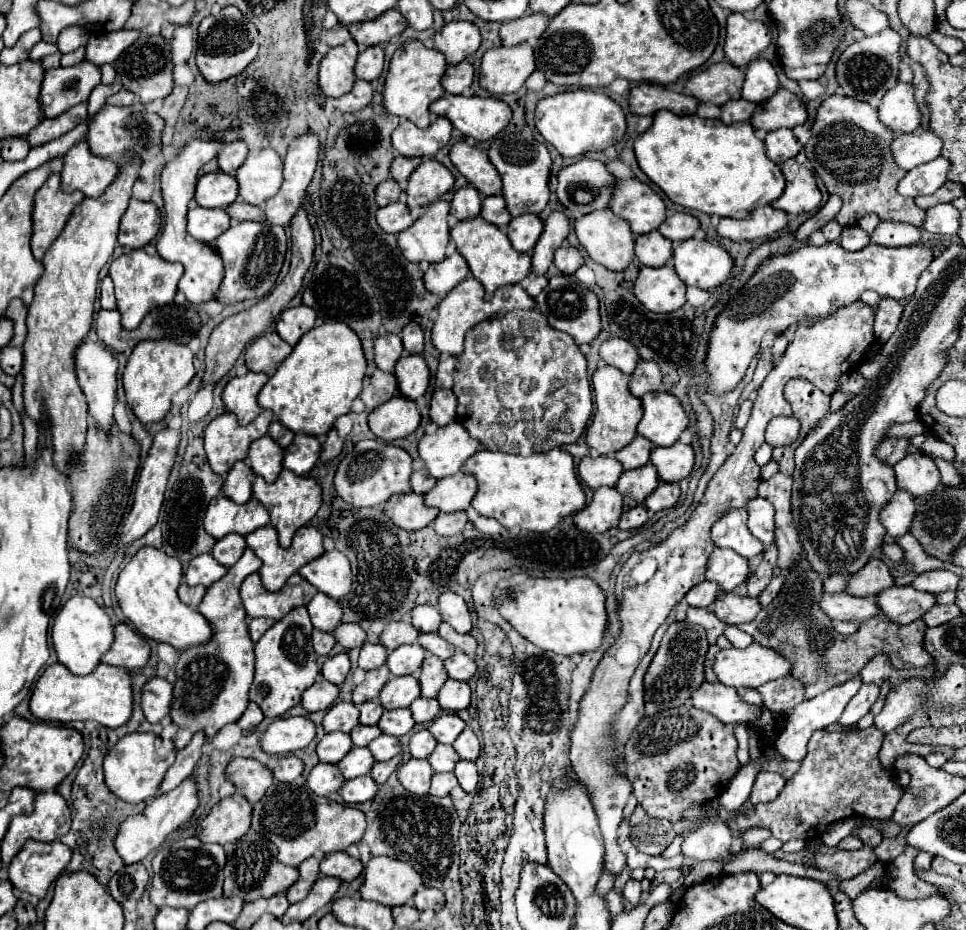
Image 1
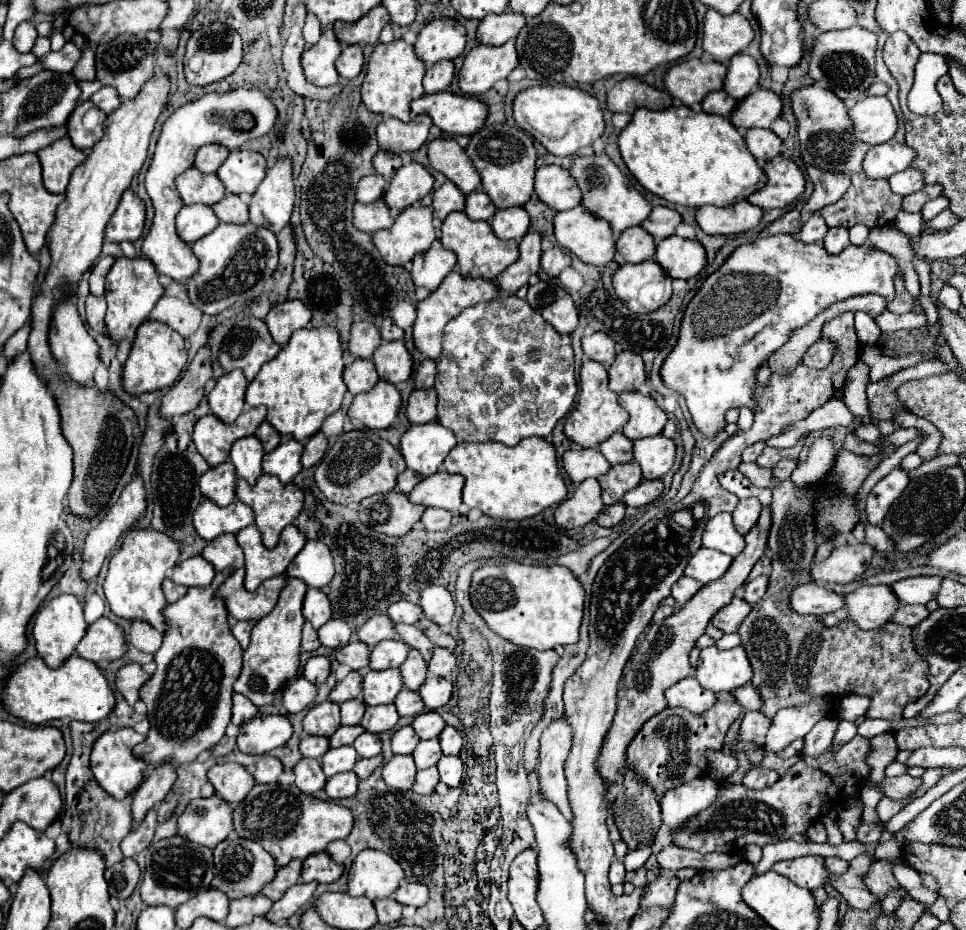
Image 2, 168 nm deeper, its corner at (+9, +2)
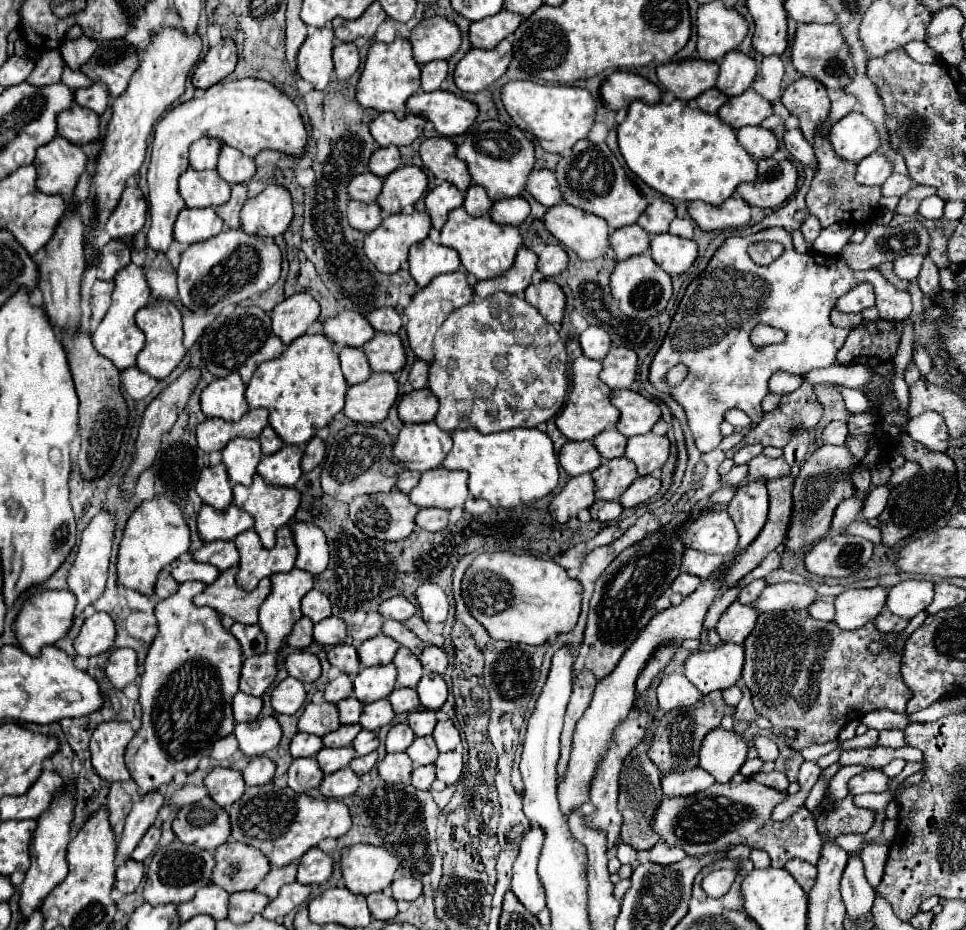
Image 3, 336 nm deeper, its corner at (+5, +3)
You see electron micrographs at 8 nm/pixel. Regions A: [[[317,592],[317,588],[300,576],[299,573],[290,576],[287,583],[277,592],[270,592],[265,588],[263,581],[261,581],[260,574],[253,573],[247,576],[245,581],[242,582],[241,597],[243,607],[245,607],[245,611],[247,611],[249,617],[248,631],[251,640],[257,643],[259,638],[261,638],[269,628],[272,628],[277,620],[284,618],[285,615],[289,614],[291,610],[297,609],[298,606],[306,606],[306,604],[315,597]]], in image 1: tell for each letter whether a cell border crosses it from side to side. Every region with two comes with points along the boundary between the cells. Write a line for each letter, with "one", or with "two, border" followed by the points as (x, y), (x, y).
A: two, border (249, 618), (268, 617), (276, 620)

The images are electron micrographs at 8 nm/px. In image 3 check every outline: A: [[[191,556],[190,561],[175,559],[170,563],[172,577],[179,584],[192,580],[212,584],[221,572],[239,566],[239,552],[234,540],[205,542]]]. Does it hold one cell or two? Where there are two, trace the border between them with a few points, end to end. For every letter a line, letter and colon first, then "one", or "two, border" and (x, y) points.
A: two, border (192, 559), (212, 564), (220, 572)

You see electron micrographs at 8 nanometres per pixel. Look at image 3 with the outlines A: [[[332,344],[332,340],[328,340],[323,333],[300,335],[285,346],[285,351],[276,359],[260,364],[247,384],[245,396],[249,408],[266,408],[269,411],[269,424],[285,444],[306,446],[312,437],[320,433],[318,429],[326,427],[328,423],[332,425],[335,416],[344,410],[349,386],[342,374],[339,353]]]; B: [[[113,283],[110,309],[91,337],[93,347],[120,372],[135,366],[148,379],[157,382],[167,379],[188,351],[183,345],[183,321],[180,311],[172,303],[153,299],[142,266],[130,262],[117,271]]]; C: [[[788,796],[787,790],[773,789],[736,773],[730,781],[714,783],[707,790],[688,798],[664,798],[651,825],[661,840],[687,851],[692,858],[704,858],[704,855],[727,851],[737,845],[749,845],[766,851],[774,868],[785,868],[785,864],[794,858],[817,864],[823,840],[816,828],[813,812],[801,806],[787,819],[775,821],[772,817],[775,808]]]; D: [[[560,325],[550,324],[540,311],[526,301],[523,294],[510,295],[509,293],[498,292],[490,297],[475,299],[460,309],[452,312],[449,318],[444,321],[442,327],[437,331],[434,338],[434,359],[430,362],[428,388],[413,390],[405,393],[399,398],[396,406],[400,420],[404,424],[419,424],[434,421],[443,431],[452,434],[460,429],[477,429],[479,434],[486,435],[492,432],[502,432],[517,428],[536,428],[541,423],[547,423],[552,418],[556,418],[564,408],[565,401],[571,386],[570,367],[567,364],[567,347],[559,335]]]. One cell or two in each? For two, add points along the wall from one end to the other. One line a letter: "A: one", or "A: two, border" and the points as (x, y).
A: one
B: two, border (153, 299), (134, 315), (135, 324), (144, 336), (144, 344), (136, 355), (135, 365)
C: one
D: two, border (429, 387), (429, 390), (438, 401), (437, 412), (433, 420)

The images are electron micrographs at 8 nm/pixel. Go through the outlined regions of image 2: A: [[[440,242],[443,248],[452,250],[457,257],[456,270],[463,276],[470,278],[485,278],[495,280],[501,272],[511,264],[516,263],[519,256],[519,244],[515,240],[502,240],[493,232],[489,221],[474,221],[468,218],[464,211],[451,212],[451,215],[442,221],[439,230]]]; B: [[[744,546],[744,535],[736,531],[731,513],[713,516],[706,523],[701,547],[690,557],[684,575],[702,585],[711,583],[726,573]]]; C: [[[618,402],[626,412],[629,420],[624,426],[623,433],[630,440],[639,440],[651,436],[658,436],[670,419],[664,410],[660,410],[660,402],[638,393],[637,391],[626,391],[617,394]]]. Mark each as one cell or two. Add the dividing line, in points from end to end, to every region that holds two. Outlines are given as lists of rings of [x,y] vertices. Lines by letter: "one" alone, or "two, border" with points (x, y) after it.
A: one
B: two, border (701, 547), (727, 553), (733, 558)
C: one

